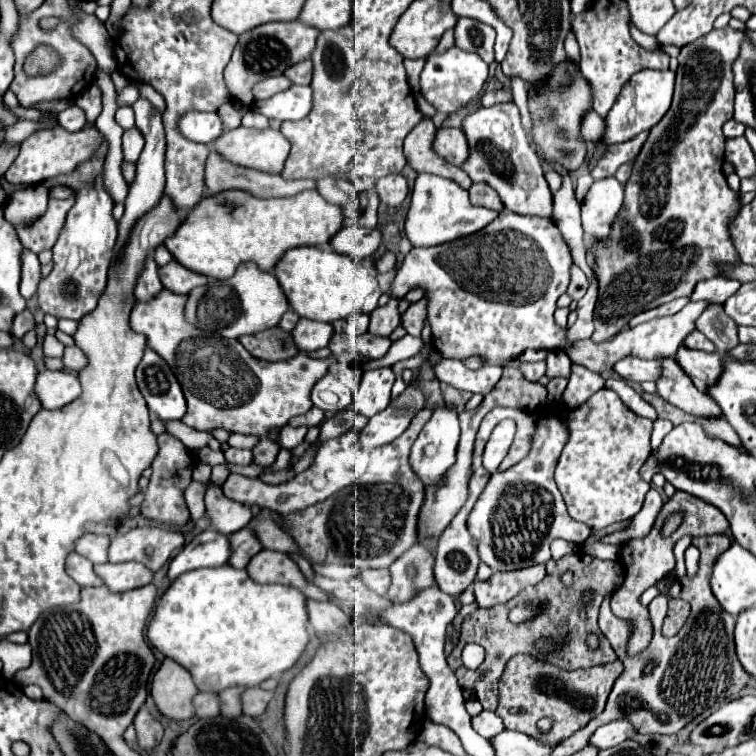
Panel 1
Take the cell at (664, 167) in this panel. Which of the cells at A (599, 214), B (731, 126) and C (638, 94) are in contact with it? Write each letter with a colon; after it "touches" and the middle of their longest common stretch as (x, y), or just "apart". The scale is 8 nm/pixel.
A: touches (618, 213)
B: touches (722, 127)
C: touches (670, 104)

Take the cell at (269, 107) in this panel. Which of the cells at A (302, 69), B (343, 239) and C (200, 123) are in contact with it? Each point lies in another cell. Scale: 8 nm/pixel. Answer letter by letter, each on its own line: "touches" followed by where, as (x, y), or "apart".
A: touches (300, 84)
B: apart
C: apart

